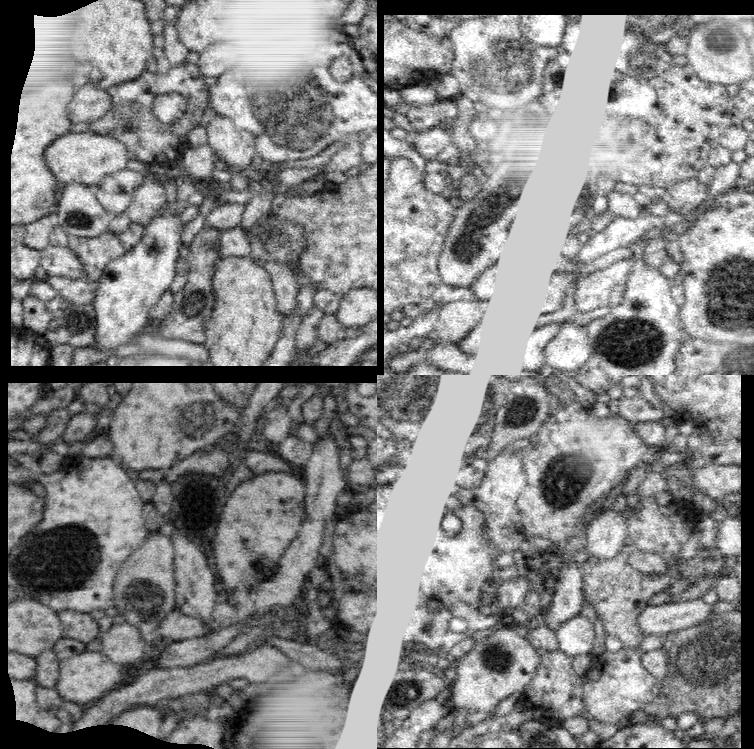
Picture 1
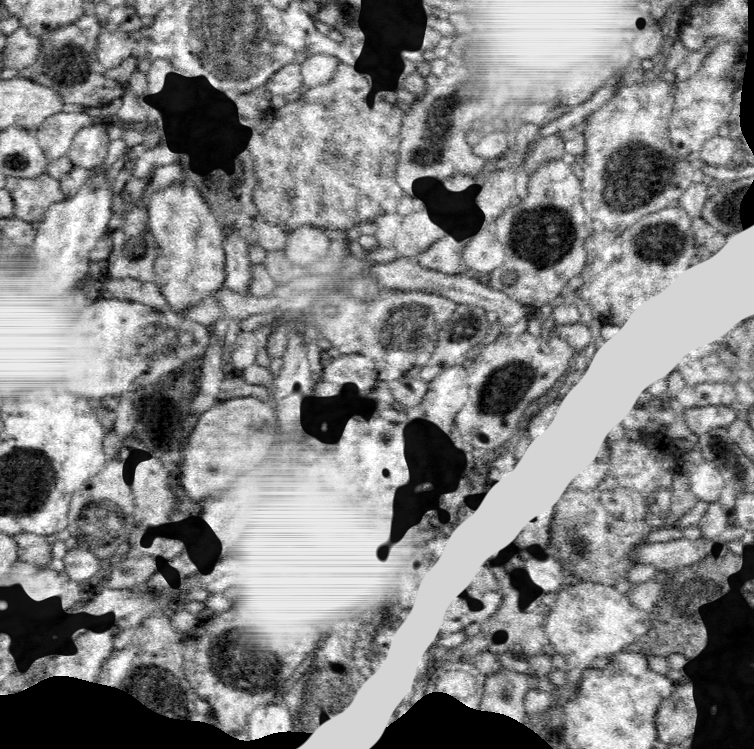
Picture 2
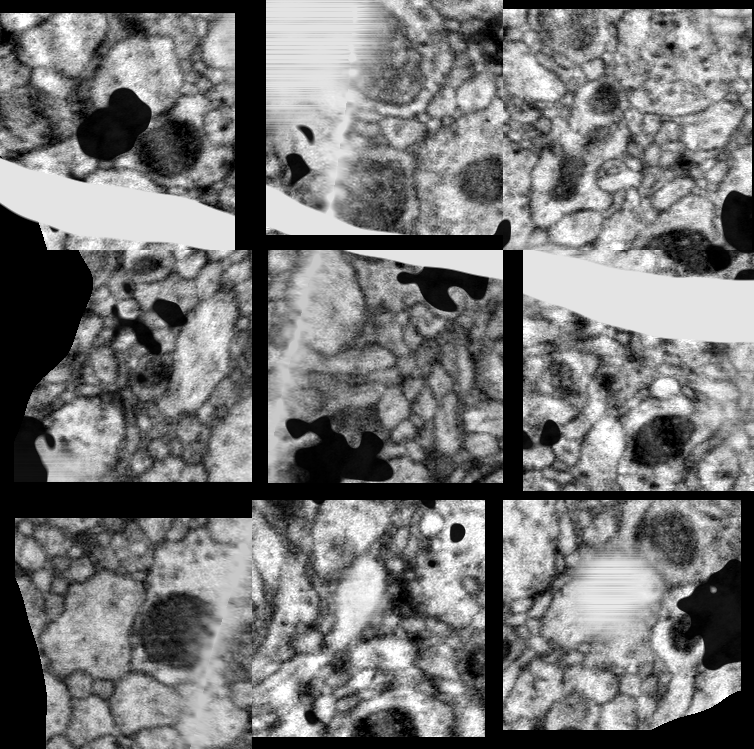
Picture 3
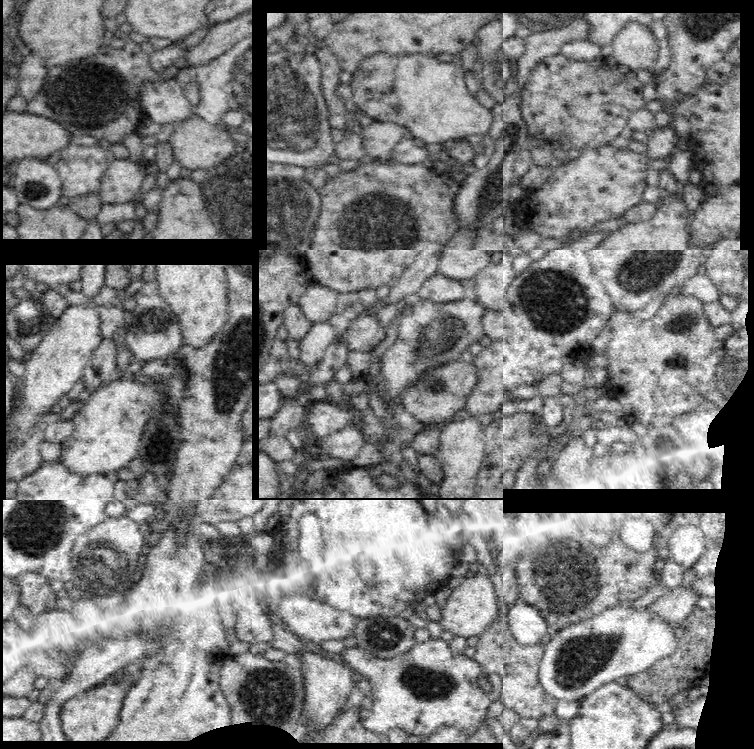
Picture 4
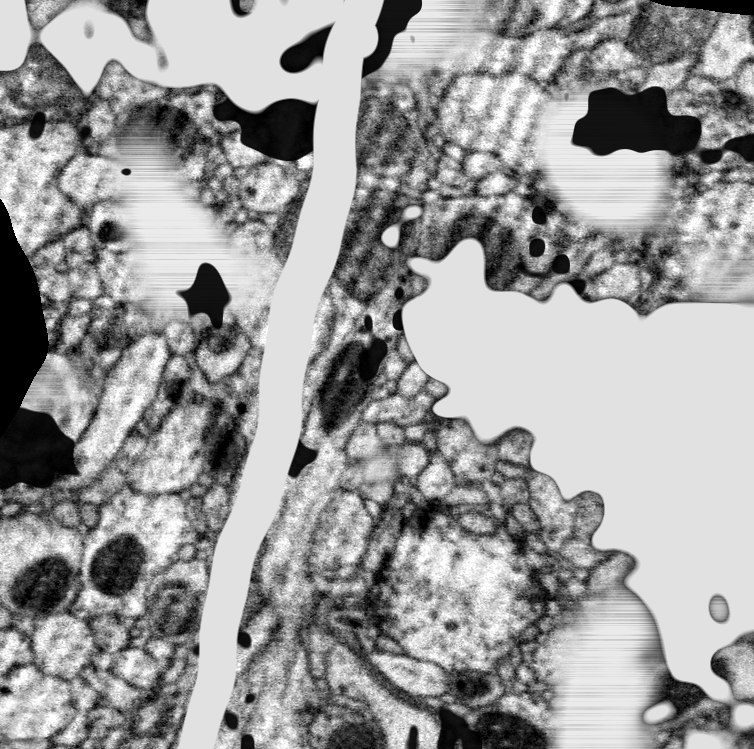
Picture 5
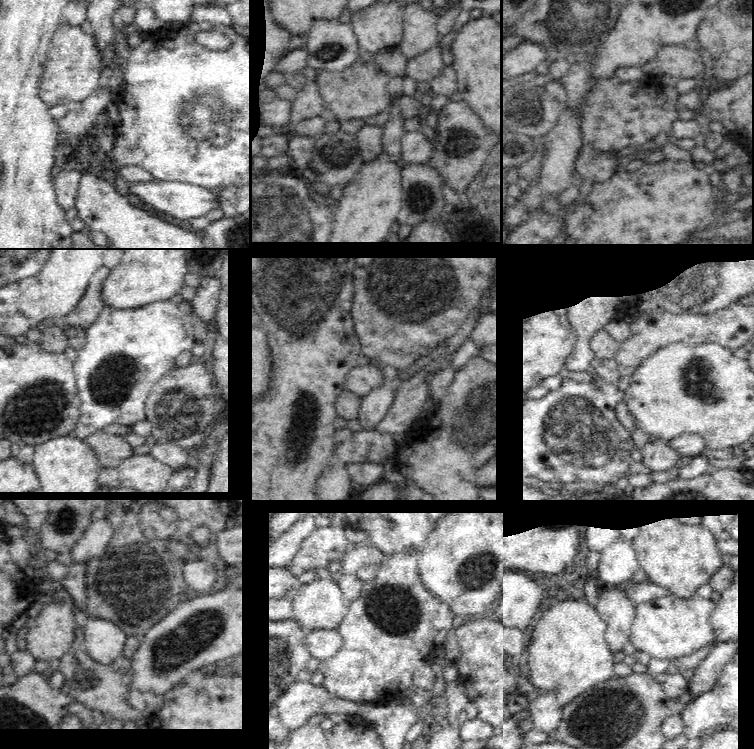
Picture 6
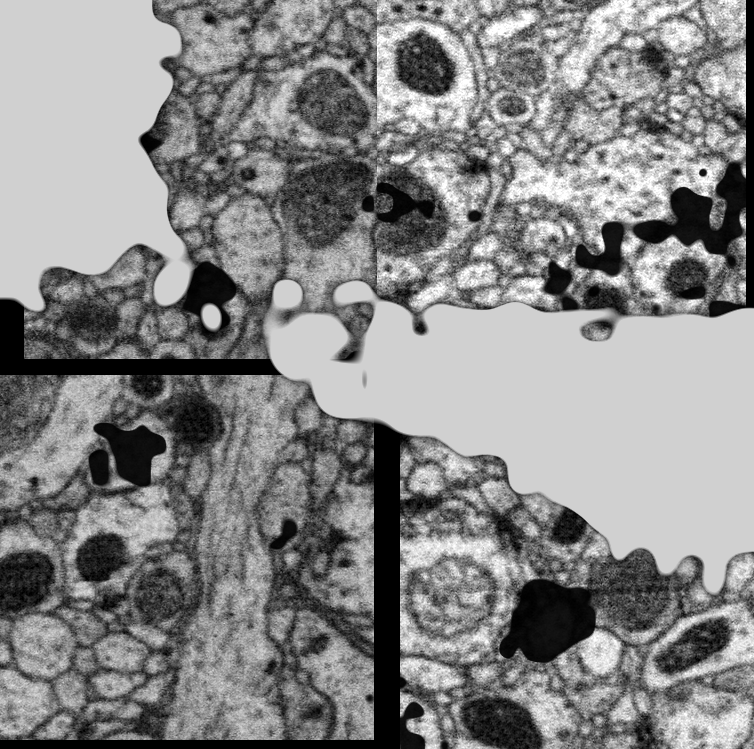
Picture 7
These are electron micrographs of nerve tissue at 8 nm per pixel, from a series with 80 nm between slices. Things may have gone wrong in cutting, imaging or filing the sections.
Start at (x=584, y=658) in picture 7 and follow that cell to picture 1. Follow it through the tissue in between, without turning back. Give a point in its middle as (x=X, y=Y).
(x=577, y=638)

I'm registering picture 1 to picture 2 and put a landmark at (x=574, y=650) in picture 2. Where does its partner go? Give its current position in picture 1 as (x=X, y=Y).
(x=605, y=716)

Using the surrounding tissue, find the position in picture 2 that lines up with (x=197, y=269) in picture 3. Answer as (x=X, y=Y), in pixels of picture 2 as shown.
(x=65, y=176)

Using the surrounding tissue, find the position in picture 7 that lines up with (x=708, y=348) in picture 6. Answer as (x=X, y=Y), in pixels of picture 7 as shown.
(x=432, y=32)

